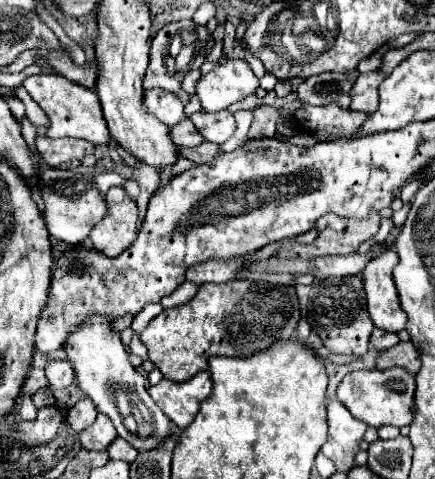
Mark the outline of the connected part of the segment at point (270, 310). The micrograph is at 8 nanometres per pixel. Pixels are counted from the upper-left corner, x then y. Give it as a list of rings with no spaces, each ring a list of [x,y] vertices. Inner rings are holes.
[[[230,280],[224,284],[202,284],[198,288],[198,294],[176,308],[162,310],[156,318],[150,320],[150,324],[140,334],[140,340],[148,348],[148,358],[156,364],[156,368],[164,374],[164,378],[170,378],[174,382],[186,382],[196,372],[208,370],[208,360],[212,356],[234,356],[234,358],[246,358],[256,352],[266,350],[278,340],[290,340],[296,326],[300,322],[300,306],[294,286],[280,286],[270,282],[248,282],[248,280]]]

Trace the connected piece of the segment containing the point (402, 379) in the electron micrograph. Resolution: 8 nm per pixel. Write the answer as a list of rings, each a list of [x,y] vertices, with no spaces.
[[[388,368],[388,370],[358,370],[350,372],[338,384],[338,400],[368,426],[408,426],[414,420],[414,388],[416,376],[410,376],[404,368]]]

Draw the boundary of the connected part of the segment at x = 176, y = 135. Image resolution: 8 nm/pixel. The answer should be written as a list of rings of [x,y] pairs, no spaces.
[[[186,118],[180,124],[176,124],[174,128],[170,128],[172,132],[172,140],[180,146],[180,148],[198,148],[204,140],[202,134],[194,128],[194,124]]]

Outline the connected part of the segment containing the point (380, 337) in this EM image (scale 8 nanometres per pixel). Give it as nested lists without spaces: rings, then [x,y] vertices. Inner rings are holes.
[[[374,328],[372,336],[370,336],[370,342],[372,342],[372,346],[376,350],[386,350],[386,348],[392,348],[394,344],[398,344],[398,336],[394,332],[386,332],[386,330]]]

